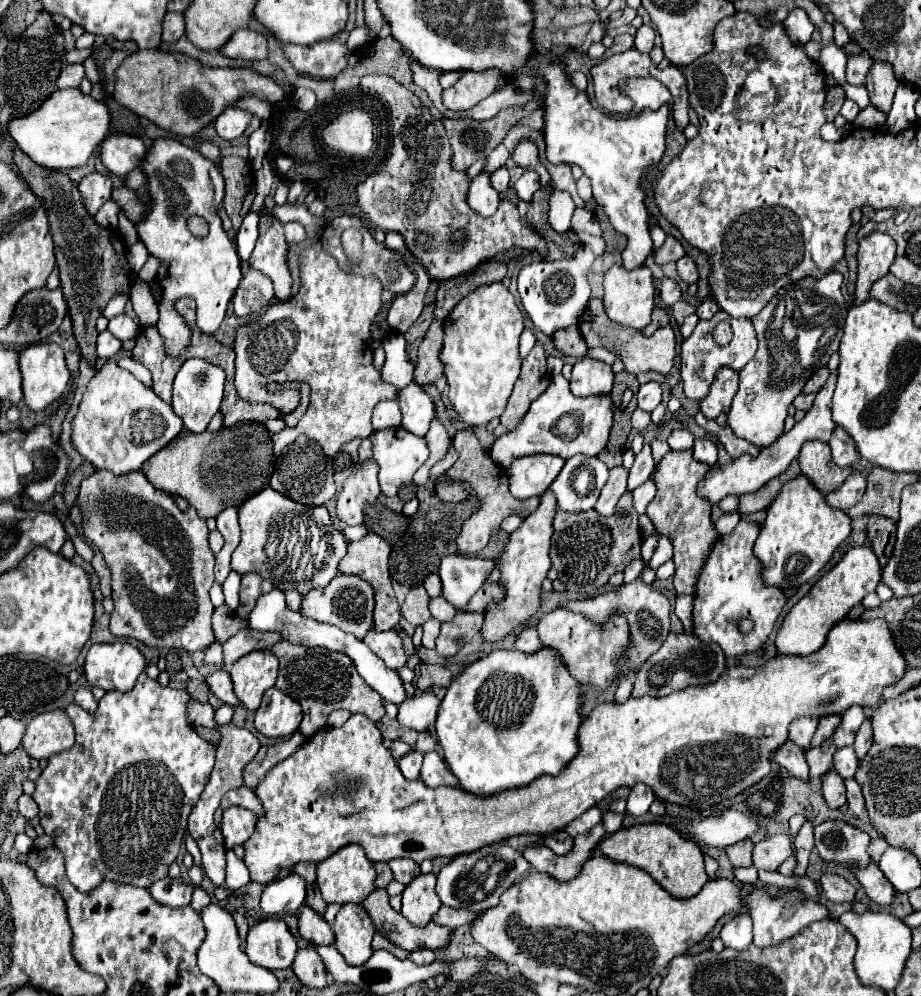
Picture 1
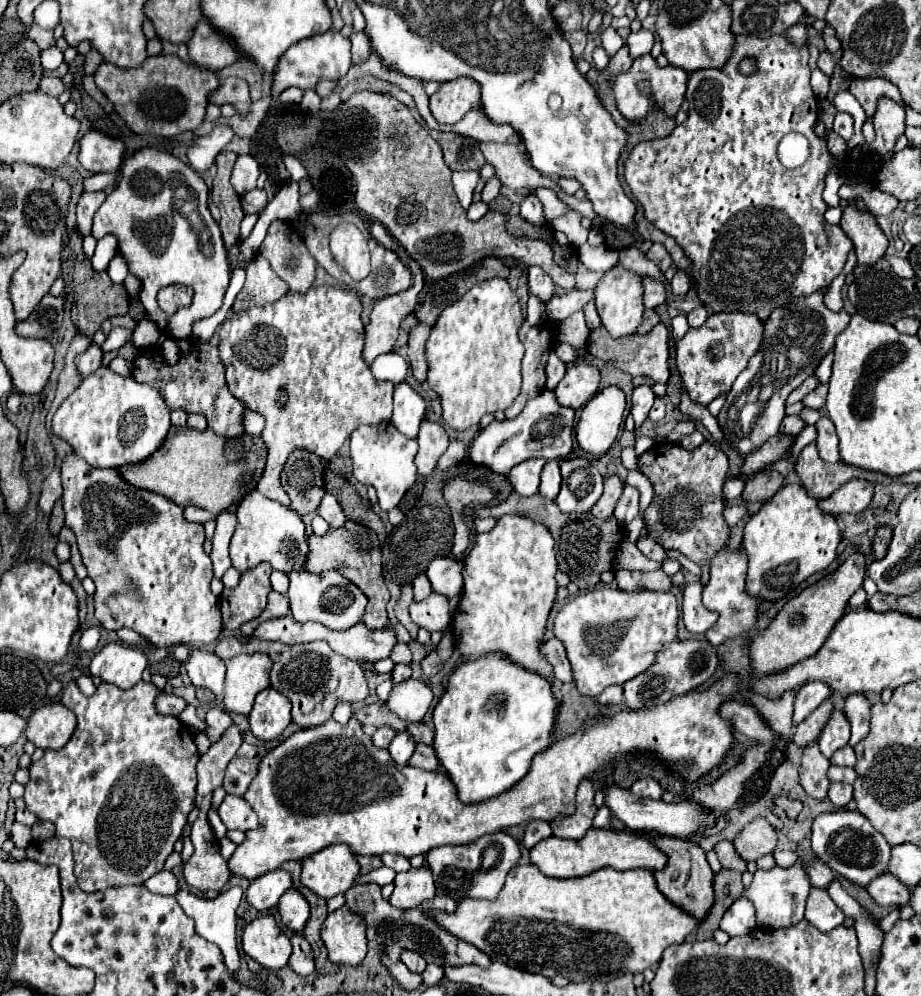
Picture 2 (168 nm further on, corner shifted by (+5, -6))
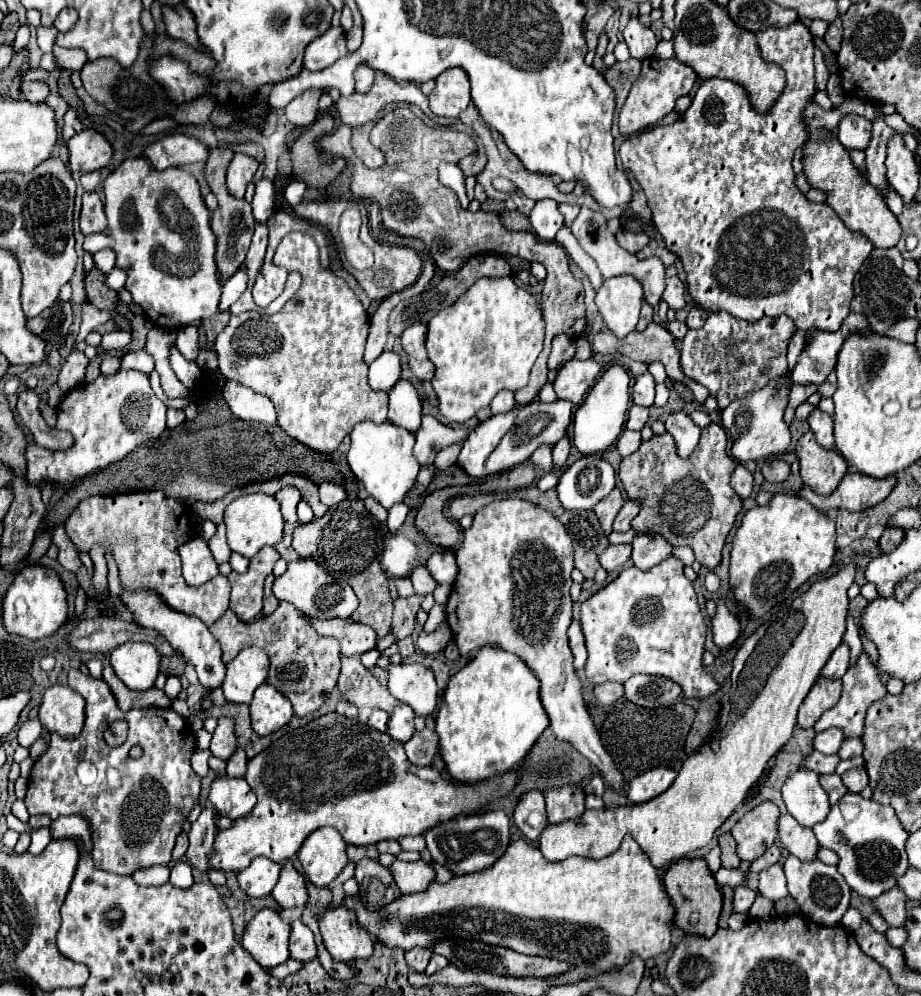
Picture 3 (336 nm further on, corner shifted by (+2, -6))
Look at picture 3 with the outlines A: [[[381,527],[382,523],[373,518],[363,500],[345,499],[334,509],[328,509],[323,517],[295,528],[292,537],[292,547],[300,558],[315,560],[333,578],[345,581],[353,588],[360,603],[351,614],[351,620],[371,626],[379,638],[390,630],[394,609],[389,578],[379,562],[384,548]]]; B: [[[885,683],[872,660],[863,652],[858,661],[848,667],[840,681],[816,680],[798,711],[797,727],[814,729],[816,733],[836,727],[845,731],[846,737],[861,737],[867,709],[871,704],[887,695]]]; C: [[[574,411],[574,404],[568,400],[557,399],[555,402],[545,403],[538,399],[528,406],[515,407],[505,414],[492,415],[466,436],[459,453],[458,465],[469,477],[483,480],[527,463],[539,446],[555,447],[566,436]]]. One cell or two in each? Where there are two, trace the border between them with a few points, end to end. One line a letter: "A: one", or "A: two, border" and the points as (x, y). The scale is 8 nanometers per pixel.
A: one
B: two, border (840, 680), (839, 698), (818, 718), (814, 728)
C: one

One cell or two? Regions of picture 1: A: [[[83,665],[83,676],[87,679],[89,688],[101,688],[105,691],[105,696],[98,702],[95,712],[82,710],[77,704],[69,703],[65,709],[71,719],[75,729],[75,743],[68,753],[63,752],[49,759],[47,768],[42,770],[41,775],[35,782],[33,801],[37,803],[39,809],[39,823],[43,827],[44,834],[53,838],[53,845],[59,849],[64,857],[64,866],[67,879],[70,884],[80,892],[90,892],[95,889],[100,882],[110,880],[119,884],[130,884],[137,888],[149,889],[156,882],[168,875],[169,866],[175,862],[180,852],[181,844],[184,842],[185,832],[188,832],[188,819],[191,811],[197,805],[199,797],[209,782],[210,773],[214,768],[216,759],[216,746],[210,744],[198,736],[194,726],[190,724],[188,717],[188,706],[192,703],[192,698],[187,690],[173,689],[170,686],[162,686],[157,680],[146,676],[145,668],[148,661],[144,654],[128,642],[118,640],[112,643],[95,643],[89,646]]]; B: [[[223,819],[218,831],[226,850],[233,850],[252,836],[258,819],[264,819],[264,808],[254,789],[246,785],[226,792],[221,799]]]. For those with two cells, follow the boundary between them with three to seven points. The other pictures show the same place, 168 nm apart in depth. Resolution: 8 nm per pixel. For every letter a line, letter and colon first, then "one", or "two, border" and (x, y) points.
A: two, border (143, 672), (128, 691), (111, 690), (105, 692)
B: two, border (224, 811), (231, 806), (244, 807), (258, 818)

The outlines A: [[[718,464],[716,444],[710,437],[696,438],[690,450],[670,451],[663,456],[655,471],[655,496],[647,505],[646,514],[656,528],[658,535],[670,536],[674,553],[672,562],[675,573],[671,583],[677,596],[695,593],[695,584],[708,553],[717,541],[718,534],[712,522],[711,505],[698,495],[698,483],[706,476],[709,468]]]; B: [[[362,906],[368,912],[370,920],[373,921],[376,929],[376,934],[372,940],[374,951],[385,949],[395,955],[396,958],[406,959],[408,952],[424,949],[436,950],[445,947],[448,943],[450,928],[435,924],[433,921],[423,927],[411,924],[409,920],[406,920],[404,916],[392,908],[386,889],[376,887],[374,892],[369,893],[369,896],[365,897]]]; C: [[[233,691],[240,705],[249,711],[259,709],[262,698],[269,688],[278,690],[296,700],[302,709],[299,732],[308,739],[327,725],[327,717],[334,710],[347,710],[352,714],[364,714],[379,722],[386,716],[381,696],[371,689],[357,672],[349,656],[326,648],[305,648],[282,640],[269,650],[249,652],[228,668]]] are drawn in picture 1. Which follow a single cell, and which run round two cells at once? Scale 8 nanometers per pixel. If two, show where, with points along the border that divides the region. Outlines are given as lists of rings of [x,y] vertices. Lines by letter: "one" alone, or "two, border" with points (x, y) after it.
A: two, border (692, 449), (692, 455), (709, 467)
B: two, border (376, 931), (378, 930), (398, 947), (408, 951)
C: two, border (271, 649), (270, 651), (278, 662), (275, 686)

